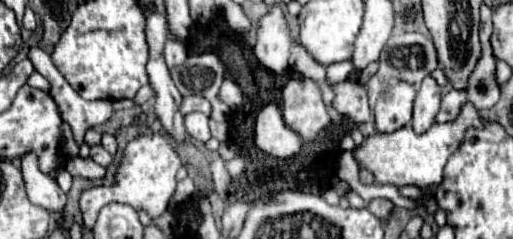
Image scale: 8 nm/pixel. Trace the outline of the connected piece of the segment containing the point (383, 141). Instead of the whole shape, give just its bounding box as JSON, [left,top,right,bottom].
[354,102,484,188]

